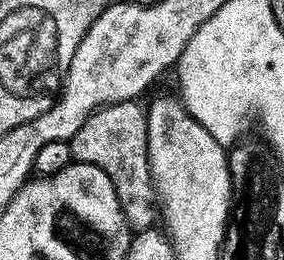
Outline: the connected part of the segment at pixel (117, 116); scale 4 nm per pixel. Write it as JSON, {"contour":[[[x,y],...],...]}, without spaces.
{"contour":[[[138,101],[121,102],[96,110],[69,143],[76,163],[96,166],[105,172],[105,176],[109,176],[127,222],[135,232],[156,229],[161,214],[157,205],[155,181],[151,175],[147,110],[139,105]]]}

